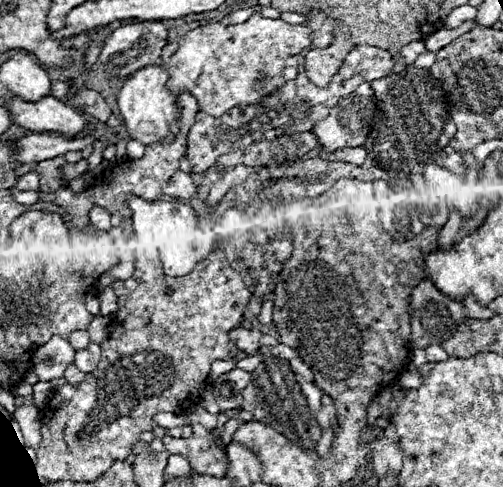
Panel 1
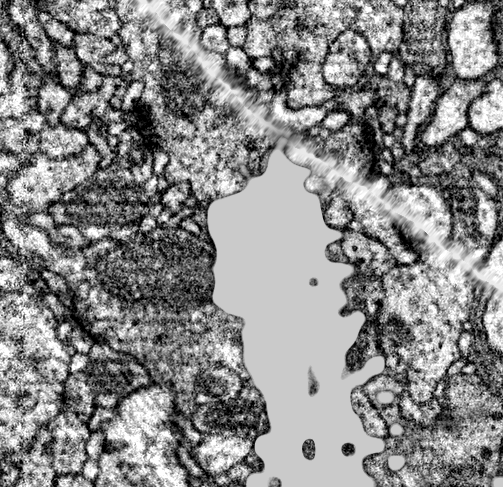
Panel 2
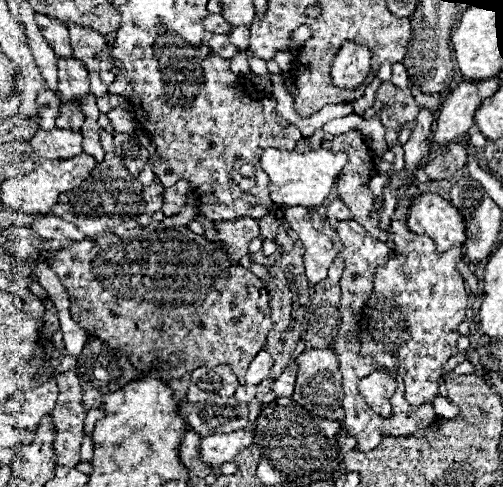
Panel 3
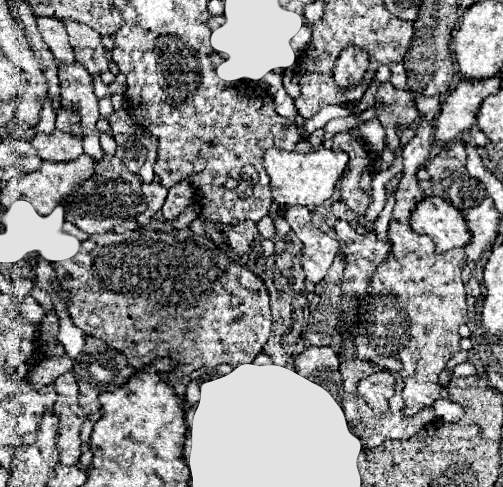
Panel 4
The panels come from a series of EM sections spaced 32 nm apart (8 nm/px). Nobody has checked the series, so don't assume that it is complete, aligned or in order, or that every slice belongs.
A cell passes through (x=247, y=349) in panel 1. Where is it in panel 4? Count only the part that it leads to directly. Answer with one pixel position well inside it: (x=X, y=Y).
(x=180, y=198)

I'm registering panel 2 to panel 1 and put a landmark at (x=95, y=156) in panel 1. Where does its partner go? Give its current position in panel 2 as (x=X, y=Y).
(x=391, y=141)

